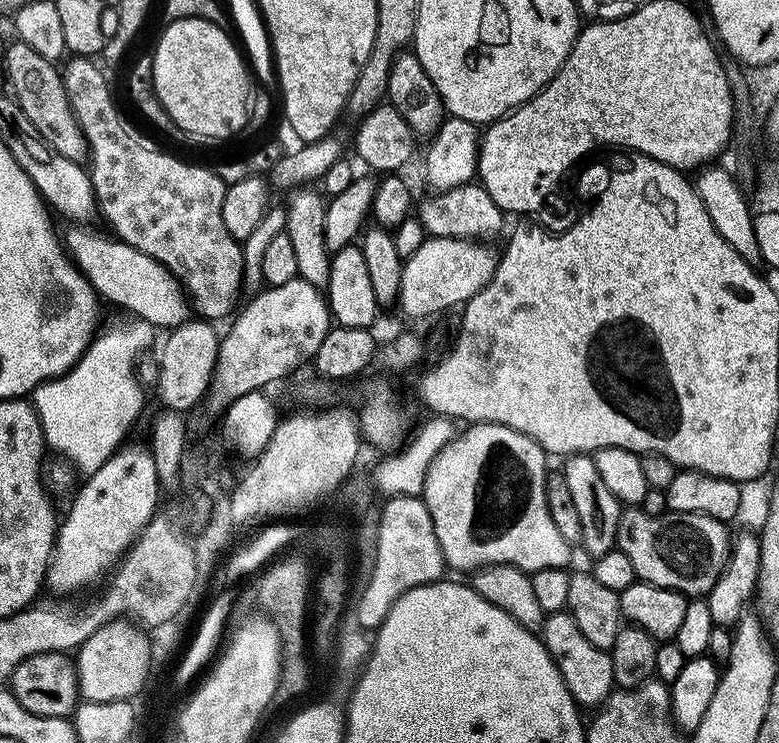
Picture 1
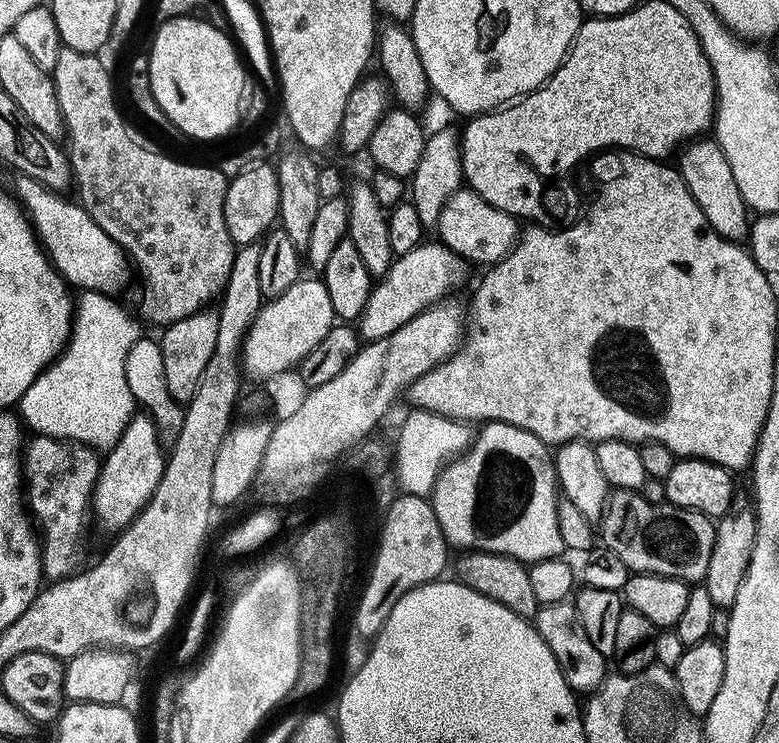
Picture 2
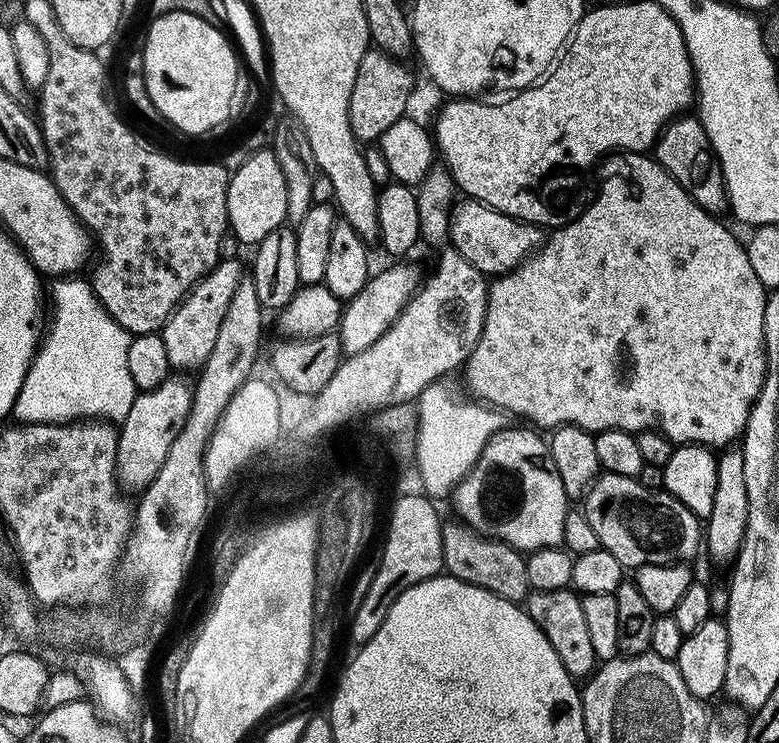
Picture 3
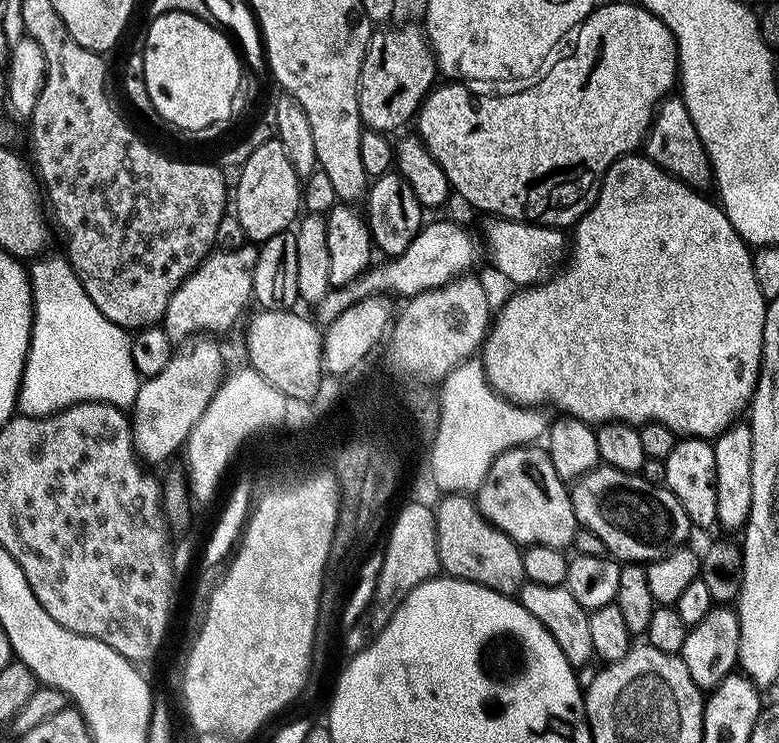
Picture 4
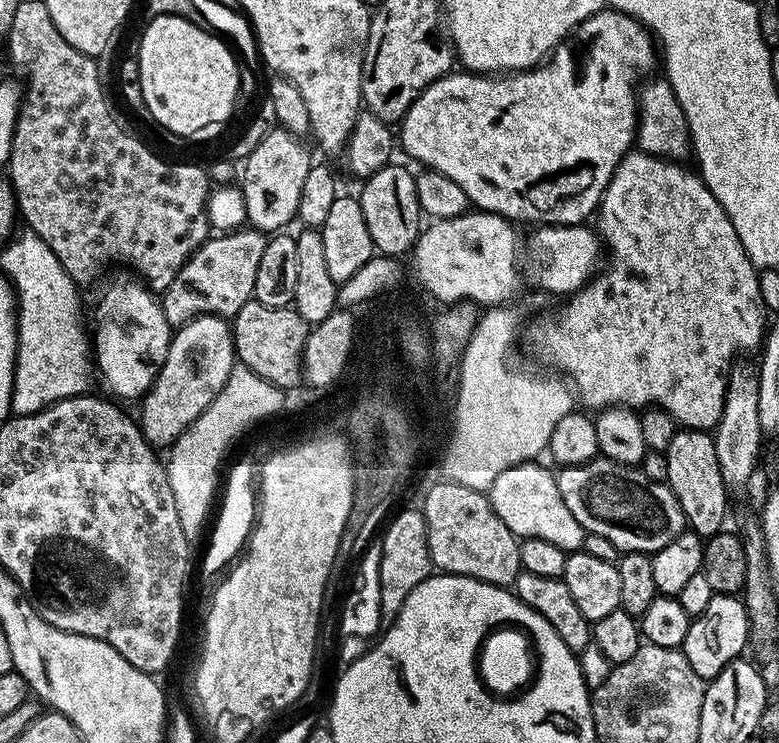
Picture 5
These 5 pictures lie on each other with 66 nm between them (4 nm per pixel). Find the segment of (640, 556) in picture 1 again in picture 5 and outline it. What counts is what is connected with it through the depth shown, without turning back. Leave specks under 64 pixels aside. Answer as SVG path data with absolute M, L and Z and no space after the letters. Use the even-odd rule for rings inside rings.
M597 455L596 459L587 460L585 464L569 464L561 467L559 471L555 473L558 490L570 514L578 518L585 533L592 535L593 532L594 535L601 536L606 543L613 544L617 548L617 553L646 552L651 554L662 550L662 546L670 546L670 542L685 531L686 521L678 506L678 498L674 498L667 483L648 478L643 467L623 464L617 460L611 460L609 456Z

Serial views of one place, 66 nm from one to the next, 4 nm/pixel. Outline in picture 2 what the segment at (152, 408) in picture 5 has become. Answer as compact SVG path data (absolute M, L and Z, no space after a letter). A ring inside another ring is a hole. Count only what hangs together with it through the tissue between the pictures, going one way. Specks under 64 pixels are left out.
M136 414L126 430L122 430L115 446L107 449L105 456L92 492L90 512L95 523L97 520L102 527L109 528L112 534L116 534L127 528L147 506L148 499L154 494L164 473L166 452L158 440L151 416Z

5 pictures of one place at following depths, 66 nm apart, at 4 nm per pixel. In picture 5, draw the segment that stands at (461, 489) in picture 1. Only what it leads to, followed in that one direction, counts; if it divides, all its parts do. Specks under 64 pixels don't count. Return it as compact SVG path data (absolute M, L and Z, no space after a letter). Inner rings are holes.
M525 462L515 464L489 486L486 493L492 503L494 514L514 533L517 538L542 538L546 542L554 542L554 546L564 549L571 554L585 547L586 533L583 526L570 514L566 502L562 502L562 494L558 490L555 475L540 465L540 462Z

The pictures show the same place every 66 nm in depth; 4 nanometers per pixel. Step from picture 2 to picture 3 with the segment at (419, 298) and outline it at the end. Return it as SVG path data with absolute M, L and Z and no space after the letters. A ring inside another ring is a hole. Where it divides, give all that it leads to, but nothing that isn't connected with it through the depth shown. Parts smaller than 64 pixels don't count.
M396 262L393 268L384 268L380 273L369 275L366 286L362 286L362 290L358 290L355 298L347 301L343 305L342 315L338 325L338 335L340 338L340 347L345 353L351 354L366 350L376 339L386 334L388 328L403 313L404 307L411 302L413 296L417 293L422 284L420 272L412 264L404 264L408 262Z

